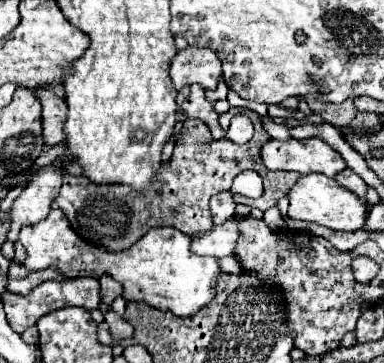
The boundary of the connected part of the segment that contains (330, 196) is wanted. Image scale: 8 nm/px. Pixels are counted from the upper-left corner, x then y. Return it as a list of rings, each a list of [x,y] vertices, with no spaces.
[[[322,173],[300,175],[300,179],[288,191],[288,199],[290,199],[290,209],[288,209],[290,219],[318,223],[318,225],[324,225],[324,227],[336,229],[336,231],[358,231],[362,227],[362,221],[364,221],[366,209],[368,209],[368,205],[362,203],[354,193],[340,187],[334,179],[330,179]]]

